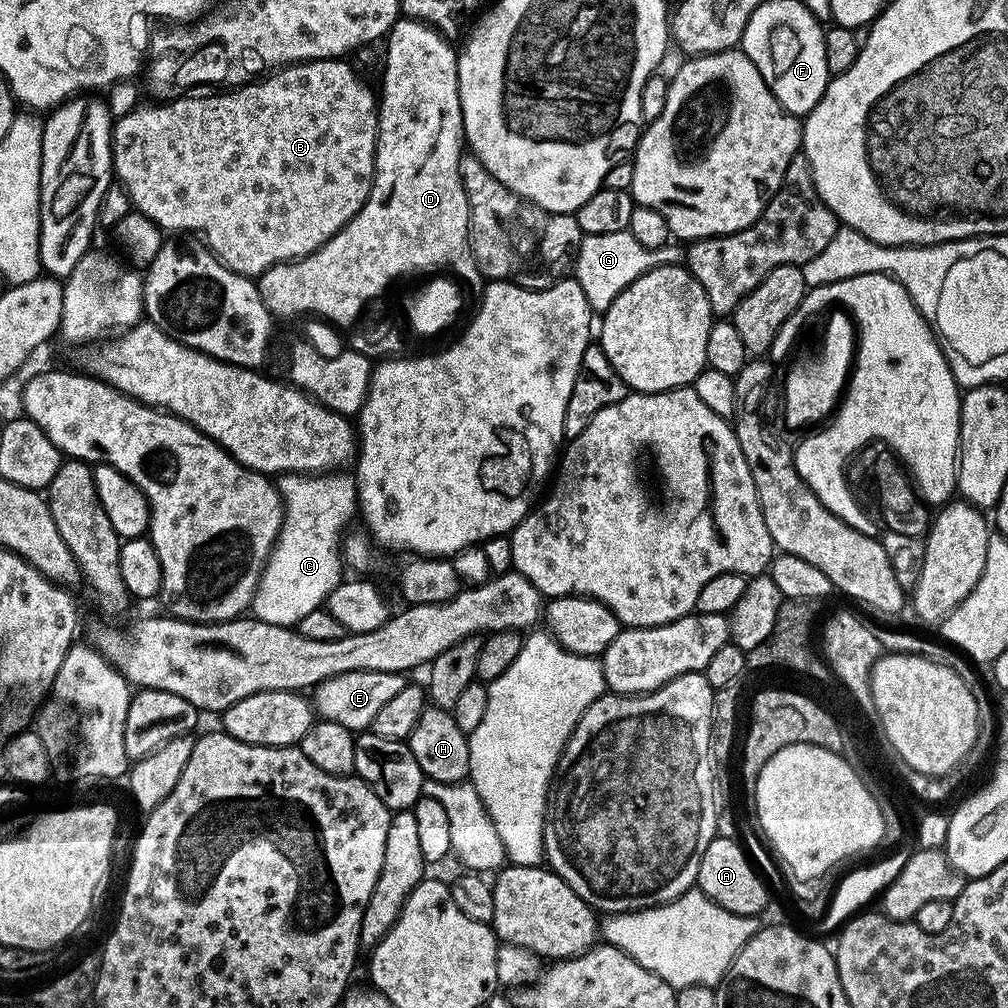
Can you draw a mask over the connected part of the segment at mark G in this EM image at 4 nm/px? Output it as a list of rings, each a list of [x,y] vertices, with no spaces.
[[[627,231],[622,234],[602,234],[601,236],[585,236],[582,242],[580,256],[576,260],[574,269],[574,279],[582,286],[586,298],[590,302],[593,313],[603,314],[610,310],[613,304],[630,285],[638,282],[650,271],[664,270],[669,266],[685,259],[686,252],[683,247],[669,246],[659,248],[653,252],[648,252],[638,238],[634,238],[632,233]]]

